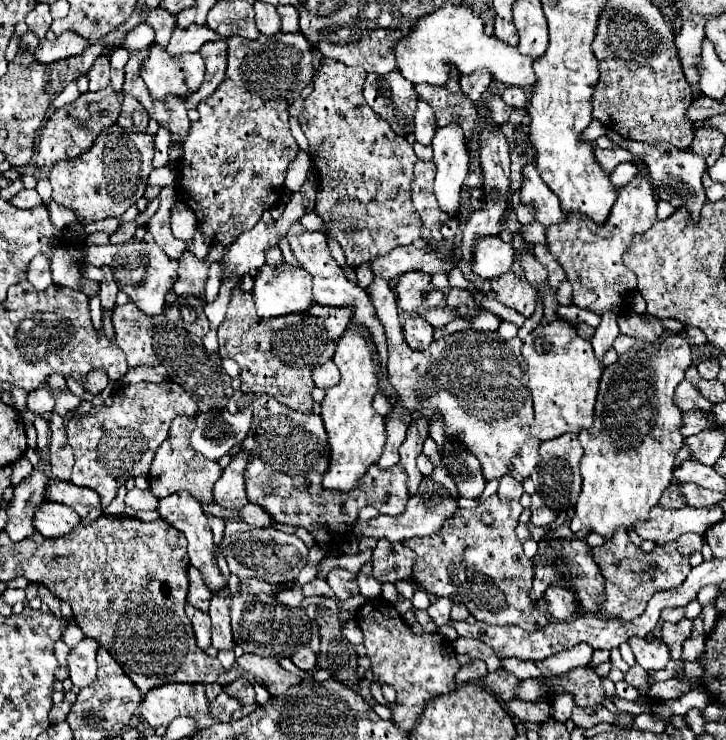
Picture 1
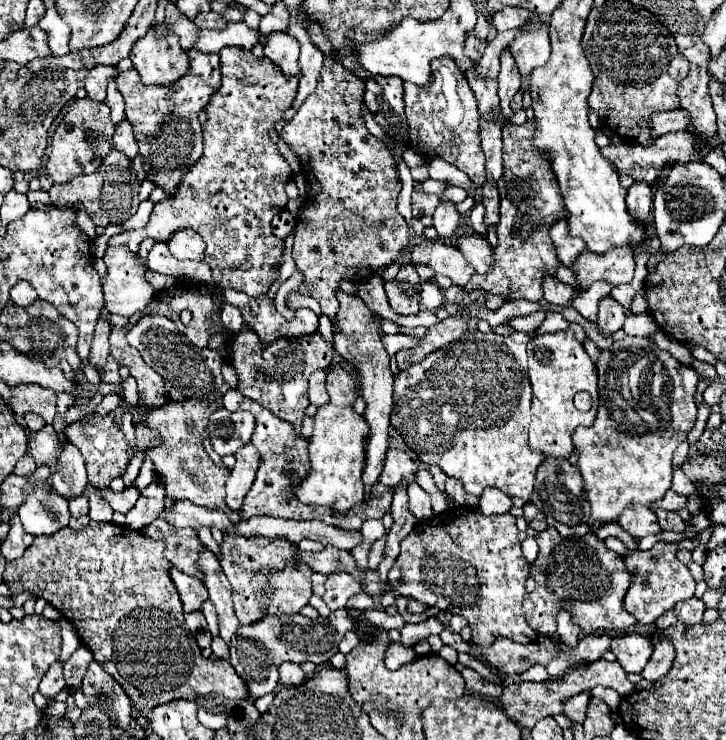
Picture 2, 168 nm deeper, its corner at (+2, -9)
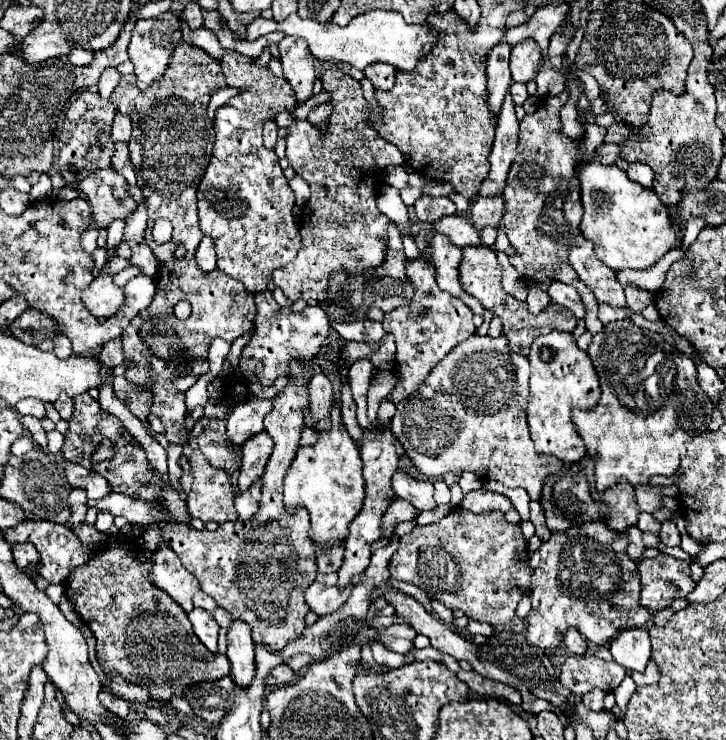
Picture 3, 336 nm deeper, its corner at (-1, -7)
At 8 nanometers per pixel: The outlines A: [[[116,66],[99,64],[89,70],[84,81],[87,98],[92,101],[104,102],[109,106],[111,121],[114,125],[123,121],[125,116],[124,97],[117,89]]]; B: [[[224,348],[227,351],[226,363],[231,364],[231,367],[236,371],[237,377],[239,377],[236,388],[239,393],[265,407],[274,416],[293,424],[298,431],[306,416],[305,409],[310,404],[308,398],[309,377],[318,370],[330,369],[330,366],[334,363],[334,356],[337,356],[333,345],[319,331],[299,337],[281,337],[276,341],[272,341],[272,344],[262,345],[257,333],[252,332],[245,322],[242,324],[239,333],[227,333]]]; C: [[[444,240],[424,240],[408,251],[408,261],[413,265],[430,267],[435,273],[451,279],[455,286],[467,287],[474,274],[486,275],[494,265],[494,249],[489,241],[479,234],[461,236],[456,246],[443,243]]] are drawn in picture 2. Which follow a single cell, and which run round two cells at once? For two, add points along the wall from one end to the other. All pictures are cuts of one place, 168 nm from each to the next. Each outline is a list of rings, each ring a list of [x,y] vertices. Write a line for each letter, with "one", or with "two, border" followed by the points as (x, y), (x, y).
A: two, border (114, 75), (106, 81), (104, 101)
B: one
C: two, border (456, 245), (456, 248), (476, 273)

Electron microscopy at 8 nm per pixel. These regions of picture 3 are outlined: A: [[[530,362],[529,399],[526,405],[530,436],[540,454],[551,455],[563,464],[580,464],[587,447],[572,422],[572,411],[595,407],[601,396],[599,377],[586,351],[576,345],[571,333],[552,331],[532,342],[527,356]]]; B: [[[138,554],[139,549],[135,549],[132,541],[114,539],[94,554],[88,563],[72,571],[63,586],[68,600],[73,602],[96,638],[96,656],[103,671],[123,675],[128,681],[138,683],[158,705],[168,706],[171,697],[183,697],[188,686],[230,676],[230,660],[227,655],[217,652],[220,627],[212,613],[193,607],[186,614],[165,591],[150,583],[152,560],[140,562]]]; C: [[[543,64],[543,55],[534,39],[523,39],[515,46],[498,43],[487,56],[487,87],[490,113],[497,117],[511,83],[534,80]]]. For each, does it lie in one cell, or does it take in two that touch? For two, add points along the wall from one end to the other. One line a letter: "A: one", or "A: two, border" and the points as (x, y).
A: one
B: two, border (187, 614), (186, 616), (195, 636), (207, 650), (214, 653), (217, 652)
C: two, border (512, 46), (508, 55), (508, 70), (513, 81)

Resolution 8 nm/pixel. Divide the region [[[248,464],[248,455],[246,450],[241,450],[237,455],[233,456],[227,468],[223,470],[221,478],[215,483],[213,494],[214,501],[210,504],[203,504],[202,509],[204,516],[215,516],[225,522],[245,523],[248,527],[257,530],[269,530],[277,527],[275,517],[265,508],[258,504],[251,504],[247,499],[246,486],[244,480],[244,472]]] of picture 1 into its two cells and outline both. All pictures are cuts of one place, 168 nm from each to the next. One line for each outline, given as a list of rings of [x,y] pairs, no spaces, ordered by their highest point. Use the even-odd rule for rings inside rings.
[[[241,450],[233,456],[227,468],[223,470],[221,478],[215,483],[213,494],[216,504],[225,508],[241,508],[249,503],[244,480],[247,464],[246,450]]]
[[[213,501],[210,504],[203,504],[202,509],[204,516],[215,516],[225,522],[245,523],[248,527],[257,530],[269,530],[277,527],[275,517],[258,504],[248,503],[241,508],[225,508]]]

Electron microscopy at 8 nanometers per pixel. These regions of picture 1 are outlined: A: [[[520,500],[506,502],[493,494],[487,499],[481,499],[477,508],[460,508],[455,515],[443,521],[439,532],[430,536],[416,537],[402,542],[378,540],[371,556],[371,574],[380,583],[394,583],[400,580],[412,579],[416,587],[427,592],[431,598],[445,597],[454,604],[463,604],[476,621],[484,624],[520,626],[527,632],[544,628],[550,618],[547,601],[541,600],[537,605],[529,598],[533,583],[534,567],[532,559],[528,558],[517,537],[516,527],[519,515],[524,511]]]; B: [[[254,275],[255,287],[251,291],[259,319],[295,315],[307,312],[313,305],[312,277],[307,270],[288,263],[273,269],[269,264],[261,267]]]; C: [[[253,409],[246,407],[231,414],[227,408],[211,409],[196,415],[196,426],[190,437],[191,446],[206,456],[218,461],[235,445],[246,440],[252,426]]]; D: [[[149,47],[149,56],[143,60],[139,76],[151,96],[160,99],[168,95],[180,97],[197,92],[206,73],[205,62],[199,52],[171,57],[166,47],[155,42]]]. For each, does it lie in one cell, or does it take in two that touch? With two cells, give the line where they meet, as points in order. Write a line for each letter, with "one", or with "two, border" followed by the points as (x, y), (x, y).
A: two, border (402, 544), (413, 553), (411, 577)
B: one
C: one
D: one

